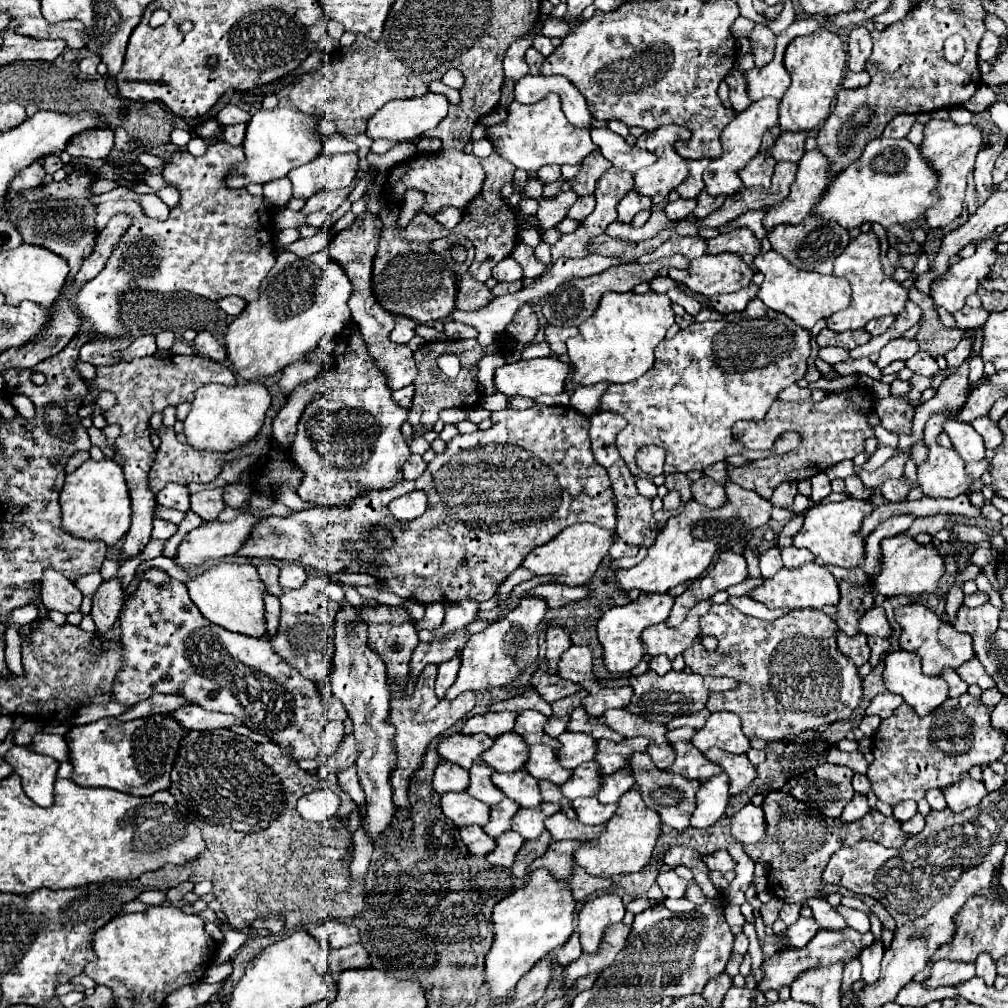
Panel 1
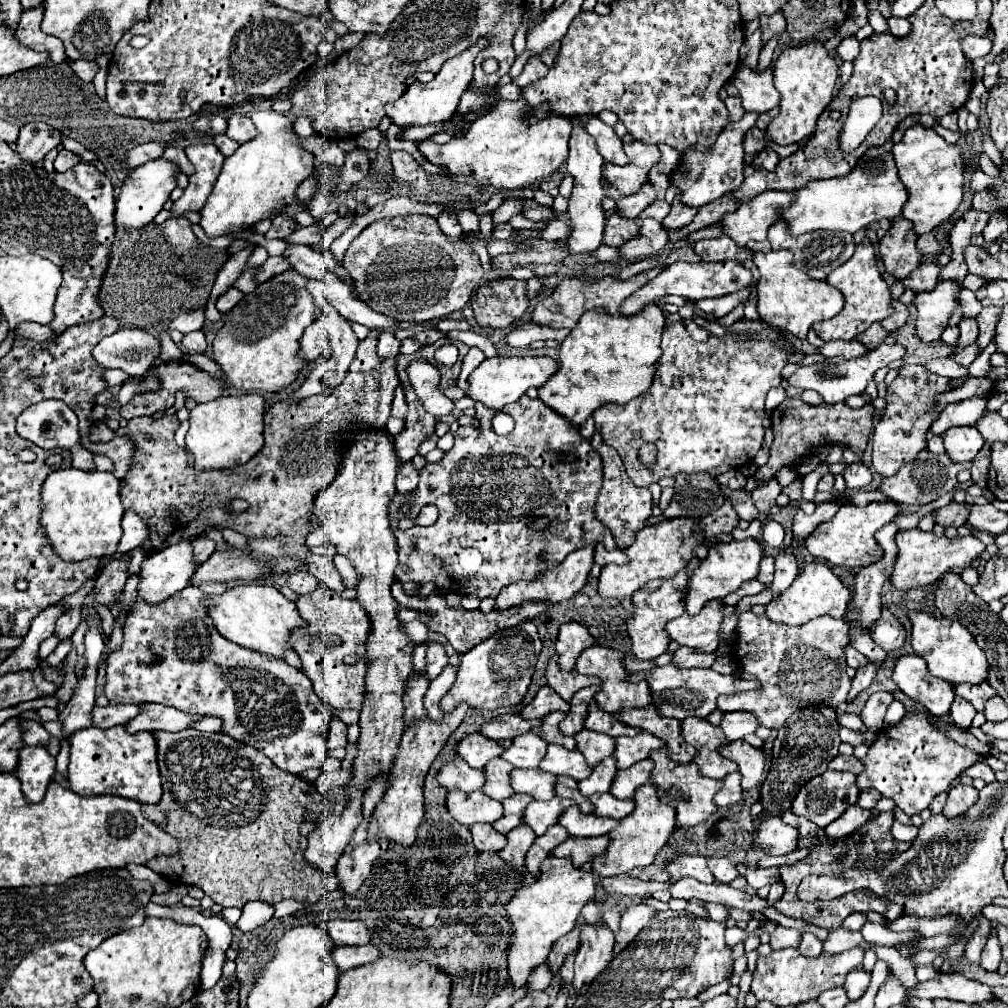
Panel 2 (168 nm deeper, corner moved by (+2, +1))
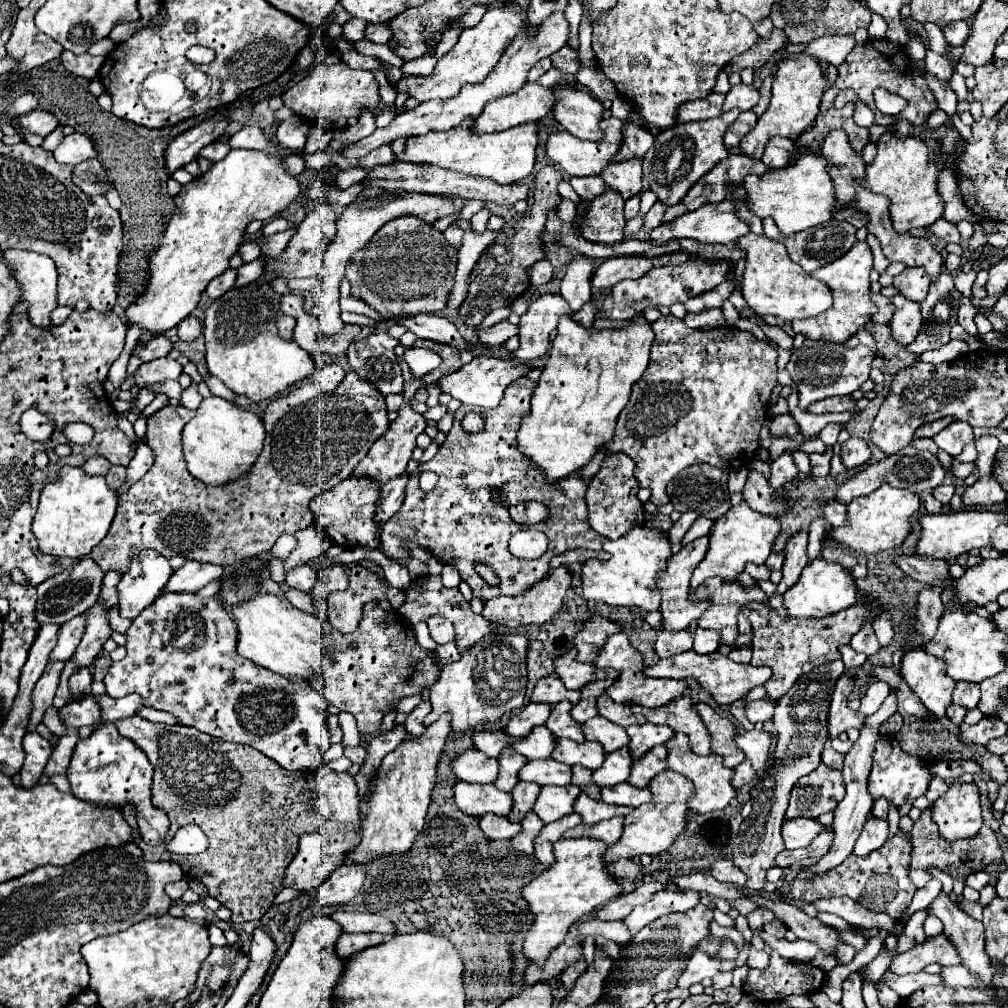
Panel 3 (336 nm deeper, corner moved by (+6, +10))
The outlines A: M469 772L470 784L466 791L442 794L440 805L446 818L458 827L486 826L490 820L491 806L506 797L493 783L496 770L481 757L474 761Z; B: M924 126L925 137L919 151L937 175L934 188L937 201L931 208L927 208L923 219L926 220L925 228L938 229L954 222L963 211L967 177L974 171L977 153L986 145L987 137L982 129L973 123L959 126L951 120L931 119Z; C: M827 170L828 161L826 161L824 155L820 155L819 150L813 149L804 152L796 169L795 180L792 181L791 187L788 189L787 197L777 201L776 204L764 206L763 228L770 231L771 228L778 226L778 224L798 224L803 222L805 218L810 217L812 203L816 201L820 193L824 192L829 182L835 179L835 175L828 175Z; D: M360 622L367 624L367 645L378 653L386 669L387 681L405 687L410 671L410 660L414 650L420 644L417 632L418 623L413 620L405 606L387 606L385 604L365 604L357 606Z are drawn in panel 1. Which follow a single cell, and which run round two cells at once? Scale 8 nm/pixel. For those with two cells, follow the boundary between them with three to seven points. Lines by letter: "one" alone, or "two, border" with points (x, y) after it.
A: two, border (465, 791), (476, 799), (491, 805)
B: one
C: one
D: one

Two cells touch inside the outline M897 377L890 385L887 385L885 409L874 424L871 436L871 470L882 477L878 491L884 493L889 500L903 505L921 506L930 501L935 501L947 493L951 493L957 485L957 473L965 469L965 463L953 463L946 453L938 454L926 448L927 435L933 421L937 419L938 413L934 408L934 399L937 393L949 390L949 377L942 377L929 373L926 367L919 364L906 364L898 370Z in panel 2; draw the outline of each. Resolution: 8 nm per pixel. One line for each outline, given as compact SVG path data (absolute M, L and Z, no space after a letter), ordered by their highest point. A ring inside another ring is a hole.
M906 364L898 370L897 377L887 385L885 409L874 424L871 436L871 470L882 478L896 475L903 465L914 461L926 449L927 435L938 413L934 408L937 393L949 390L949 377L929 373L919 364Z
M927 448L922 449L917 458L910 463L901 467L896 475L888 478L882 478L878 491L884 493L889 500L903 505L921 506L930 501L935 501L947 493L951 493L957 485L957 473L965 469L965 463L953 463L952 459L946 453L938 454L929 451Z

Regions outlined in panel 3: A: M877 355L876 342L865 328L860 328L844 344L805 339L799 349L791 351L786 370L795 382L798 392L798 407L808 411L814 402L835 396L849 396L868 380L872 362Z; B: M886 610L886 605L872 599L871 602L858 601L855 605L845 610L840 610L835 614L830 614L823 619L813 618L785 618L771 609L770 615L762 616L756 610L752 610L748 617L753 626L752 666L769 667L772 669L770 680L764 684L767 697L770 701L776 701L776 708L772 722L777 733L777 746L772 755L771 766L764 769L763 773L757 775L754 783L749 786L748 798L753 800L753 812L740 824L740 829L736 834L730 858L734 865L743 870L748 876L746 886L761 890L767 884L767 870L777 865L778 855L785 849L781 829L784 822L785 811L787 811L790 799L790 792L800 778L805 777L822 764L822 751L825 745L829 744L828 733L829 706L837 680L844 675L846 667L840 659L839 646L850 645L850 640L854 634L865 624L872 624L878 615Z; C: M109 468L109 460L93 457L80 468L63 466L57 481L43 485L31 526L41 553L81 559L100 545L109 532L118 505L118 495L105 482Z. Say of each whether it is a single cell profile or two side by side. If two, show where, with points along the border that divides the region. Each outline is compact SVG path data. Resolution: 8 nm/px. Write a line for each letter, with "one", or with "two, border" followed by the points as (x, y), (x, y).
A: two, border (843, 345), (848, 347), (854, 347), (859, 344), (866, 345), (874, 356)
B: two, border (839, 659), (828, 660), (811, 671), (804, 673), (776, 701)
C: two, border (82, 467), (89, 475), (102, 475), (104, 477)

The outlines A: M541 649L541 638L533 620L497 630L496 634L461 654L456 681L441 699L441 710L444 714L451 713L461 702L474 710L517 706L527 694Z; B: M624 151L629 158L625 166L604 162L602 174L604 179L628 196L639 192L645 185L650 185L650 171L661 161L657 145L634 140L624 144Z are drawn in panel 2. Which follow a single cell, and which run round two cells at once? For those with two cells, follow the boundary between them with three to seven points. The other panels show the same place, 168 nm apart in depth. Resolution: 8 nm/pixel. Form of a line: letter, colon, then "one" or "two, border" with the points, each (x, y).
A: one
B: one

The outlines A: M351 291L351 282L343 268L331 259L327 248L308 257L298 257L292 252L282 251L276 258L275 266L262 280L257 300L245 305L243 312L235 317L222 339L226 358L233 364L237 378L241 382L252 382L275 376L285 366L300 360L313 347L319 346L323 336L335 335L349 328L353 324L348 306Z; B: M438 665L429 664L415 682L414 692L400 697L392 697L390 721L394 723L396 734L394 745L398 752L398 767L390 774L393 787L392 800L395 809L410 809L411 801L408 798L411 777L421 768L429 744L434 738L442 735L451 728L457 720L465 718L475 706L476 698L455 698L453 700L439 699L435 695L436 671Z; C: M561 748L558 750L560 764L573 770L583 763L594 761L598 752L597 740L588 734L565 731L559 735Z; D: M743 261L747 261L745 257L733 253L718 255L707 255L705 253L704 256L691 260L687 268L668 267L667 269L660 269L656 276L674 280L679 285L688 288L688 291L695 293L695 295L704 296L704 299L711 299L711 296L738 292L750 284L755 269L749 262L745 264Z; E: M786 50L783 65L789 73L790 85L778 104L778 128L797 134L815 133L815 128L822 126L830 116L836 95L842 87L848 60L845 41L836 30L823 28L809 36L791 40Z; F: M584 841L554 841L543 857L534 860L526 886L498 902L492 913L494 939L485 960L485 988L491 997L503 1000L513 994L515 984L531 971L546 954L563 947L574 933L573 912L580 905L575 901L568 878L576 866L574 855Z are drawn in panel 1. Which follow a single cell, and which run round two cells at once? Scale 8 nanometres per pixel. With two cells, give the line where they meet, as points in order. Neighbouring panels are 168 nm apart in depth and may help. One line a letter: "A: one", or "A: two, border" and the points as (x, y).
A: one
B: one
C: one
D: one
E: one
F: two, border (531, 871), (538, 867), (545, 867), (555, 876), (567, 879)

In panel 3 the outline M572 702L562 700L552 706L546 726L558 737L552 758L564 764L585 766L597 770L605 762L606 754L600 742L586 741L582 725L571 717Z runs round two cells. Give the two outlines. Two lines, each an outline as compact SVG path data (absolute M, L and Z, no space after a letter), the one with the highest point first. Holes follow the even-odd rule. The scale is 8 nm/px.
M567 700L553 705L546 726L558 738L565 738L578 743L586 742L582 725L571 717L571 709L573 709L573 704Z
M558 738L552 758L564 764L585 766L590 770L597 770L605 762L606 754L600 742L586 741L578 743L565 738Z

